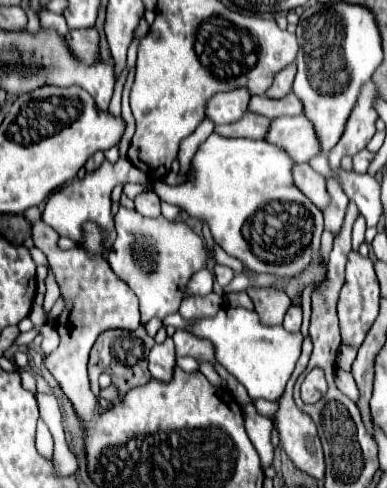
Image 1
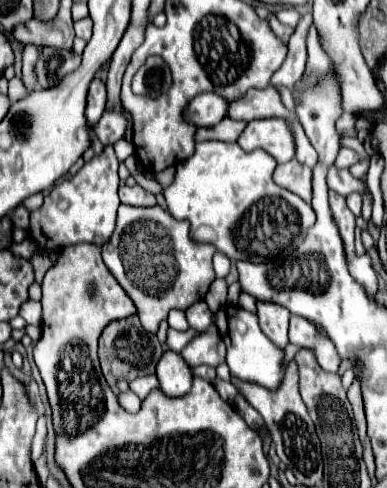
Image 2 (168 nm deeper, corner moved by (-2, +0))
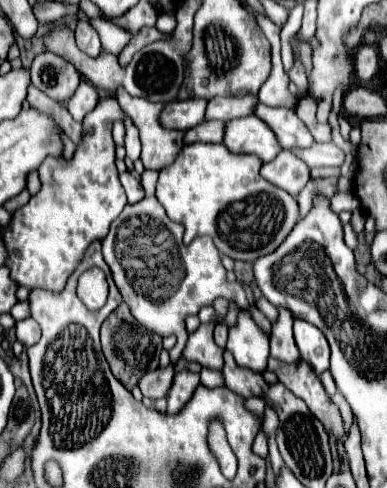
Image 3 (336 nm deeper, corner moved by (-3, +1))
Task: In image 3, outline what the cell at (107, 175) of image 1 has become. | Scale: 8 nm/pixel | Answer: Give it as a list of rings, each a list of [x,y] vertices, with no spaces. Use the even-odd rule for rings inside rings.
[[[116,99],[100,101],[98,107],[92,113],[88,113],[82,121],[82,141],[76,145],[72,159],[66,159],[64,155],[46,157],[46,161],[42,161],[42,165],[38,167],[40,191],[32,195],[24,207],[12,213],[10,225],[2,231],[2,241],[8,251],[4,265],[10,269],[12,281],[16,281],[20,287],[46,289],[46,291],[60,293],[70,273],[82,261],[88,245],[96,239],[104,239],[110,223],[122,213],[126,205],[126,193],[118,181],[118,171],[114,165],[114,159],[116,159],[114,141],[112,141],[112,123],[122,117],[124,117],[124,111],[120,109]]]

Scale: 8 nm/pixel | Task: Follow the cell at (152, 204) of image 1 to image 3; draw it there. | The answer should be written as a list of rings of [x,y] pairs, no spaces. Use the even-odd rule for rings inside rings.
[[[130,171],[120,173],[120,183],[122,183],[122,187],[124,187],[126,195],[128,195],[128,203],[138,203],[144,197],[140,181]]]

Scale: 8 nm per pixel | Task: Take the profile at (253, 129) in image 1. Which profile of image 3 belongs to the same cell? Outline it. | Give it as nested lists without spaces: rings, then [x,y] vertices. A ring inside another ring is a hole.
[[[204,121],[184,133],[184,143],[196,143],[198,139],[202,143],[222,143],[222,137],[224,137],[224,123],[222,121]]]

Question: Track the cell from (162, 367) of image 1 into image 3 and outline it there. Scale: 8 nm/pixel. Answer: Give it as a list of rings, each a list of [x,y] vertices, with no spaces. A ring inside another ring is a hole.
[[[188,369],[180,371],[174,377],[172,389],[168,393],[168,415],[176,415],[180,413],[180,409],[184,409],[184,405],[190,401],[194,389],[200,385],[200,375],[192,373]]]

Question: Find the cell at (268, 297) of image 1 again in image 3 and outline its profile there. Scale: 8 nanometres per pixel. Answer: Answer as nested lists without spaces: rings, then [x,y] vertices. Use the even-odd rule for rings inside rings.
[[[278,309],[278,321],[272,325],[272,337],[270,337],[270,355],[284,361],[284,363],[294,363],[300,359],[298,347],[292,337],[292,313],[286,309]]]

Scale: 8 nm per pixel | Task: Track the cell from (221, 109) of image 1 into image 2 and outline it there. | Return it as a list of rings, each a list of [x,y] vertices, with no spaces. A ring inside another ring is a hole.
[[[199,94],[185,108],[185,118],[195,126],[215,126],[227,116],[225,106],[229,106],[229,102],[219,94]]]

